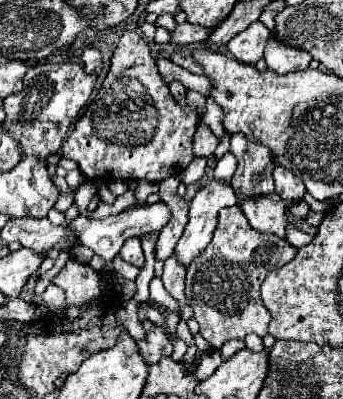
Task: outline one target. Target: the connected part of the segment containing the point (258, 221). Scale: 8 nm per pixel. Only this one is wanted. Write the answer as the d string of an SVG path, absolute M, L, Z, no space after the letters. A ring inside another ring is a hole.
M270 193L270 197L250 197L250 201L242 201L240 207L254 229L284 237L286 203L282 197L276 193Z

